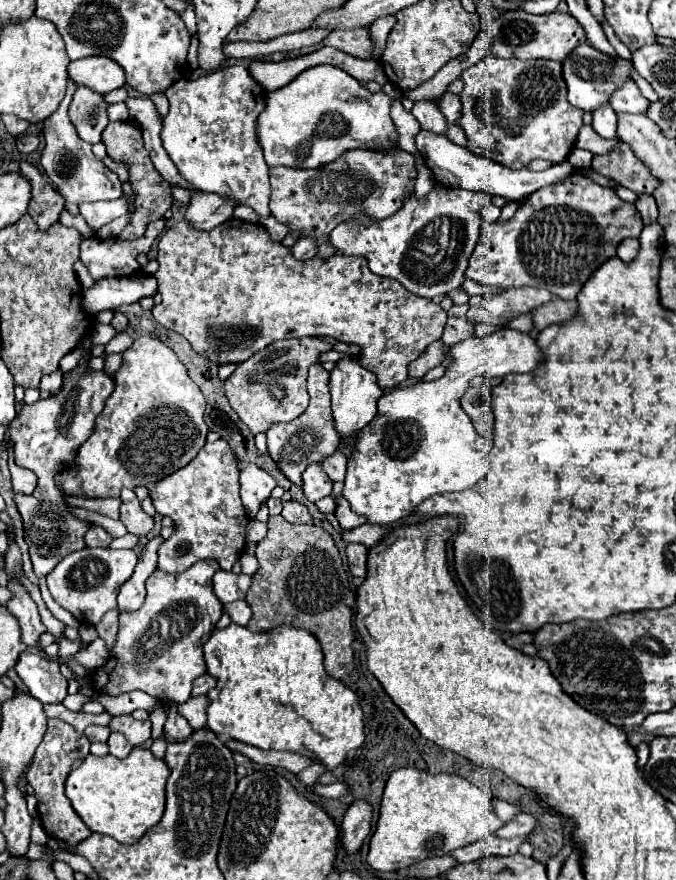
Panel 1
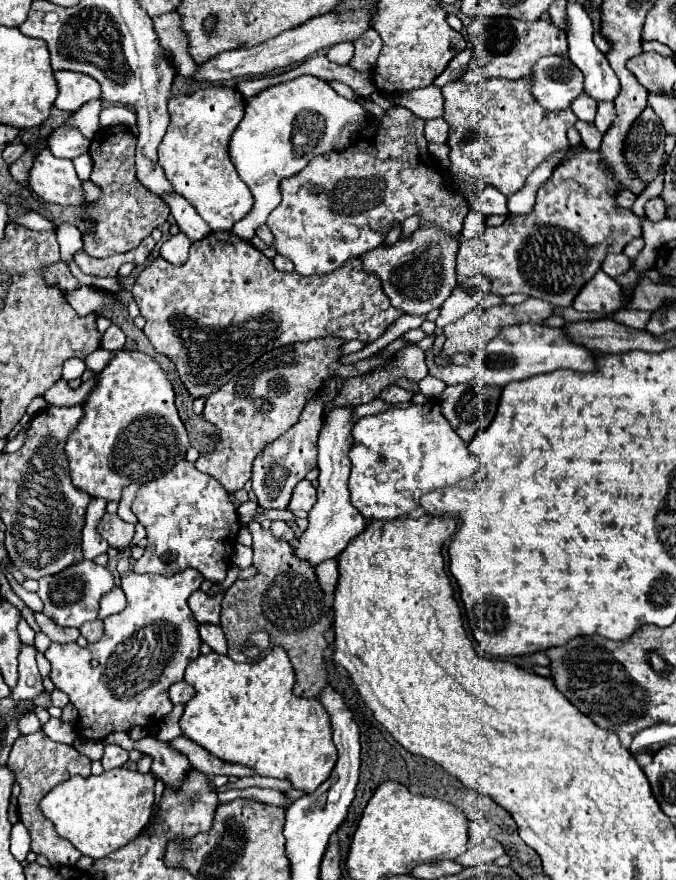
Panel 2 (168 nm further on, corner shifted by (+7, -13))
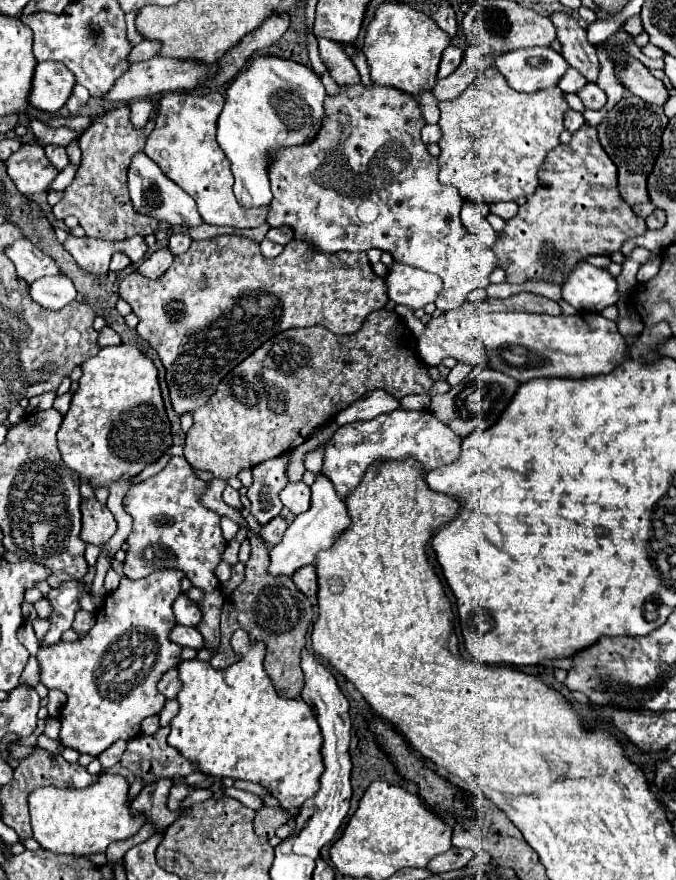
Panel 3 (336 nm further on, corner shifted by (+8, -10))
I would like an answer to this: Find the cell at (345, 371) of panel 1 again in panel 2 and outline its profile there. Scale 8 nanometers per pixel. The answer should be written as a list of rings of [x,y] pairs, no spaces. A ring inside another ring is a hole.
[[[335,408],[335,410],[331,410],[331,414],[327,414],[325,424],[321,428],[319,458],[317,458],[317,466],[319,466],[321,474],[317,478],[317,482],[319,482],[317,484],[317,502],[309,510],[307,528],[303,530],[299,540],[293,544],[295,556],[309,564],[319,564],[329,558],[337,558],[345,550],[345,546],[353,540],[353,536],[357,536],[365,530],[365,518],[349,502],[349,490],[347,490],[347,480],[349,480],[347,452],[353,444],[351,414],[353,414],[353,408]]]

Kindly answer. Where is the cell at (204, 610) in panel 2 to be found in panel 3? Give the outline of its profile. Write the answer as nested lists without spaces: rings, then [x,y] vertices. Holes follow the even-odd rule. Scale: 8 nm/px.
[[[182,593],[182,595],[176,599],[174,613],[176,613],[180,625],[196,627],[196,625],[202,621],[202,609],[200,609],[200,605],[194,603],[192,599],[188,599],[186,593]]]

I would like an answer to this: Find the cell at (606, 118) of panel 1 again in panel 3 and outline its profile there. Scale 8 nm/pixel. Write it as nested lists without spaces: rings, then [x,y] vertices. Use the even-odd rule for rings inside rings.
[[[568,69],[568,73],[564,75],[564,79],[560,79],[560,89],[564,91],[564,93],[578,93],[584,85],[586,85],[588,81],[580,75],[580,73],[576,73],[576,69]]]

